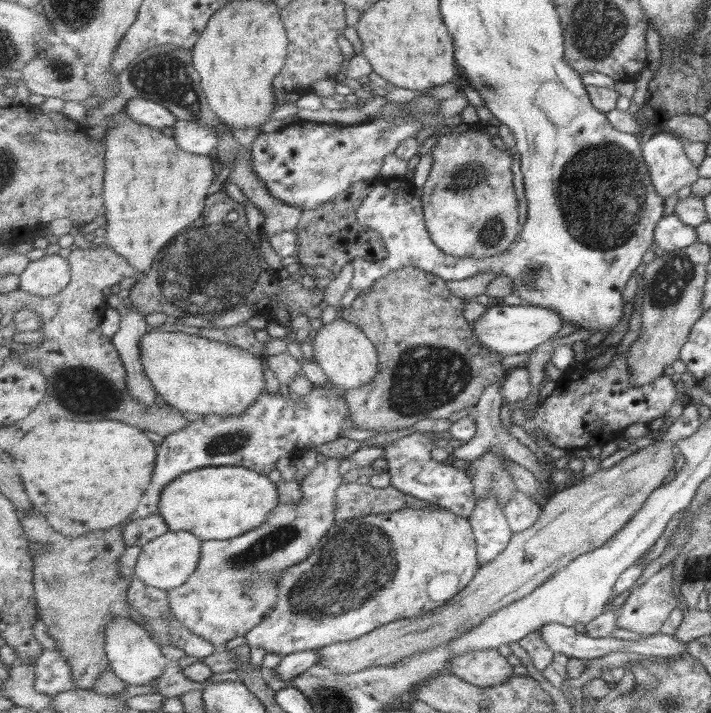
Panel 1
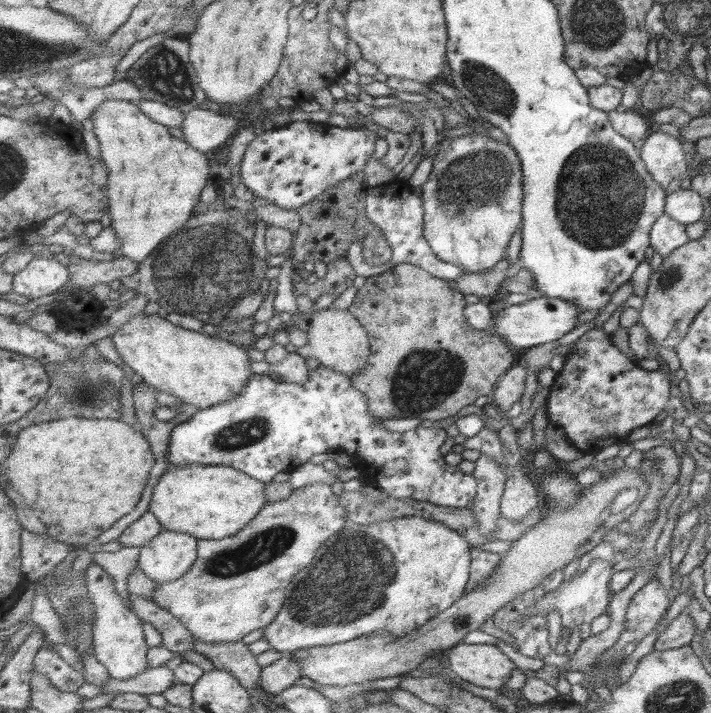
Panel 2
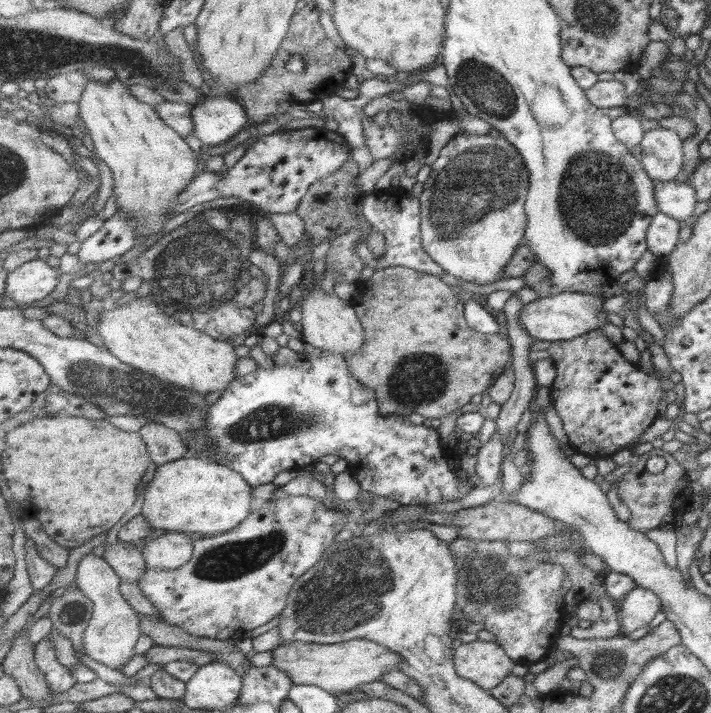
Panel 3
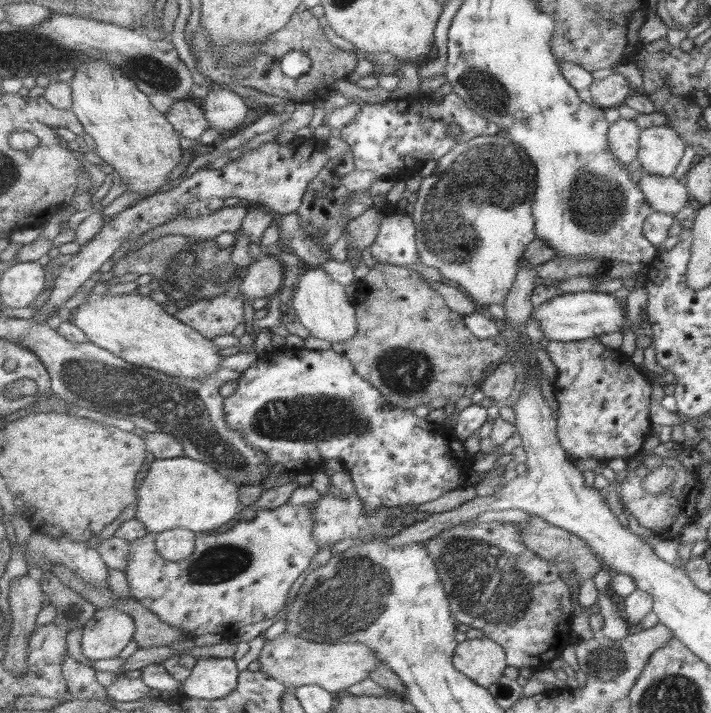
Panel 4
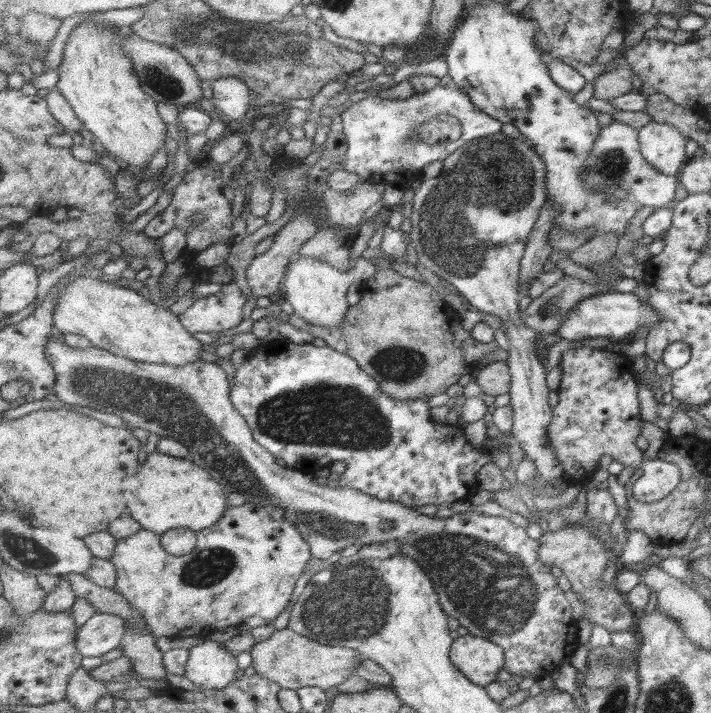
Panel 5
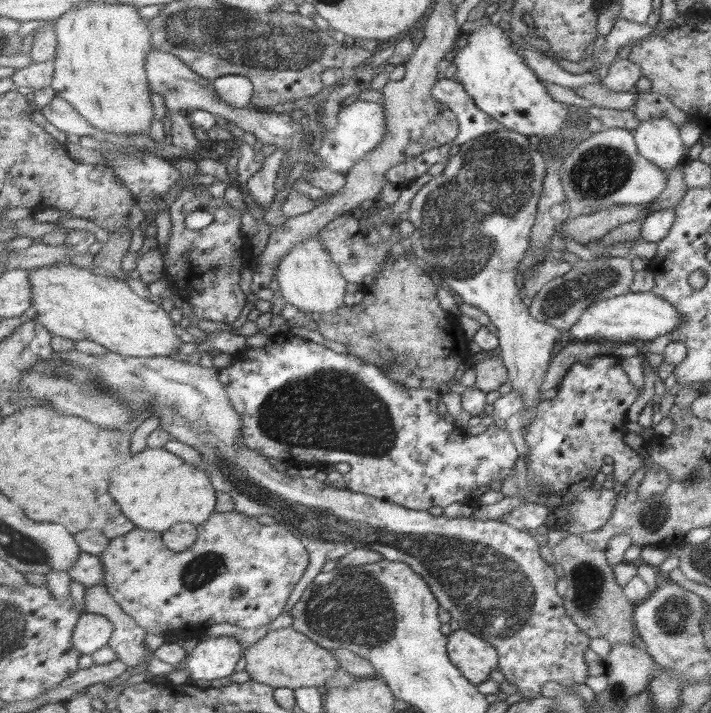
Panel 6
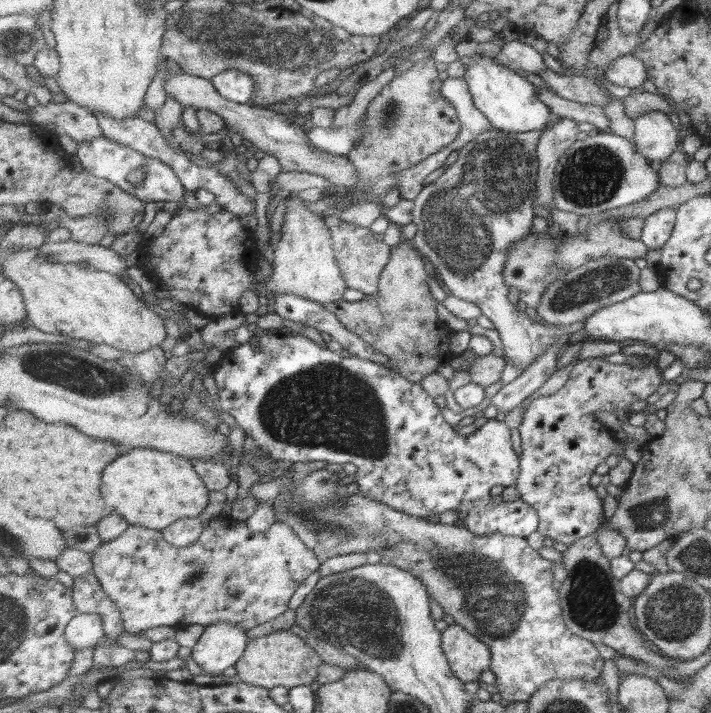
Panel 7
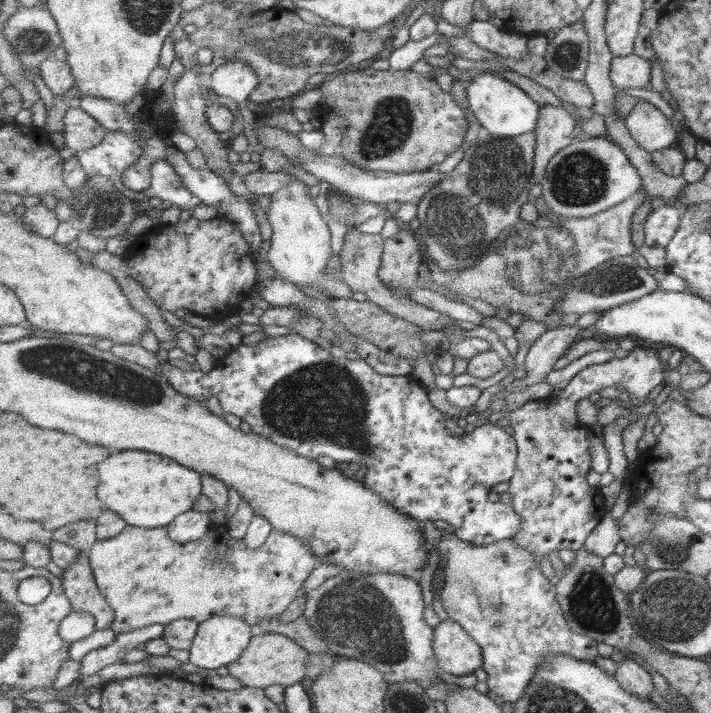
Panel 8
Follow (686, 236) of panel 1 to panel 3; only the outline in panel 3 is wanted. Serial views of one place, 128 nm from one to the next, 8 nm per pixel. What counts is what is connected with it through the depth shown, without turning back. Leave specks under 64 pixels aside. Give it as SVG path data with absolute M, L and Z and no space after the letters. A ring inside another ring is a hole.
M657 211L646 228L646 250L657 258L667 256L678 242L680 222Z

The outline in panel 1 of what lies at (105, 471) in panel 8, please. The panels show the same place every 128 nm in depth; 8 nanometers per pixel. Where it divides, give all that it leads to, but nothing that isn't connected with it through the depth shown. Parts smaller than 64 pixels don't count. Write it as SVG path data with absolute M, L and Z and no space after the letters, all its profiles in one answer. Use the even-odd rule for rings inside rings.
M206 467L171 481L161 494L159 514L173 532L189 531L202 541L227 540L261 526L281 506L278 483L244 467Z

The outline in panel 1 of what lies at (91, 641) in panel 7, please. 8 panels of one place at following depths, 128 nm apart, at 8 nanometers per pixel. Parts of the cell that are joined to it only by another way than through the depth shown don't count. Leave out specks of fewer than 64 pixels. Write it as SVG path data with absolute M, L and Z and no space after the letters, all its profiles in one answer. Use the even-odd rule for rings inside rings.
M115 617L106 626L106 651L115 674L129 685L150 684L163 674L171 662L145 627L127 617Z

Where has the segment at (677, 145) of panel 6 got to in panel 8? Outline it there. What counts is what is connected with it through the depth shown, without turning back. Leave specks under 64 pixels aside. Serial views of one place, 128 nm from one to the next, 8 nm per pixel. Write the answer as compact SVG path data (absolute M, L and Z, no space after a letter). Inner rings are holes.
M646 101L637 102L633 110L623 118L627 132L639 145L639 148L650 152L667 148L675 142L677 131L661 111Z

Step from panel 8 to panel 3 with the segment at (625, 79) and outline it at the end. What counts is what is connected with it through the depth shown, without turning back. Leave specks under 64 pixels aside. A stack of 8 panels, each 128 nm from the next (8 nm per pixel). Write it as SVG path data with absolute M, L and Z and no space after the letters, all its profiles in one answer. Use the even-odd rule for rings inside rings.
M601 80L583 90L583 93L590 104L601 110L608 110L624 105L628 88L629 84L625 80Z

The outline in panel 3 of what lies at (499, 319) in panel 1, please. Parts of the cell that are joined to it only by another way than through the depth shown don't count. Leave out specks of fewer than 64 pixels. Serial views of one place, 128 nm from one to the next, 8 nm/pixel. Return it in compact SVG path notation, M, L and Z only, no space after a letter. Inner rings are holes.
M554 292L548 297L539 297L535 302L524 305L520 314L521 324L535 340L546 340L550 343L558 340L574 339L591 330L601 328L606 322L601 309L604 299L597 295L578 292Z

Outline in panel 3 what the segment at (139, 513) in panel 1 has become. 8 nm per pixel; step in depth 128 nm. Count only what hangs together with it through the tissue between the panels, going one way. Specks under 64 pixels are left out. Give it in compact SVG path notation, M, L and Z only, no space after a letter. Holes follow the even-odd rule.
M322 351L318 357L306 356L304 363L301 366L274 365L270 369L259 367L257 371L251 372L251 374L237 377L221 393L220 398L210 407L210 418L208 418L206 426L203 427L203 429L199 429L199 431L195 431L193 437L191 437L191 441L183 439L183 444L185 444L187 452L191 452L191 450L195 448L195 442L197 442L197 440L203 440L205 446L211 450L211 457L207 457L207 459L213 461L213 456L223 456L226 465L236 472L239 472L243 476L243 479L253 487L260 484L272 483L279 472L297 472L304 469L306 466L315 466L323 456L336 455L348 462L348 470L355 474L356 478L359 480L362 491L371 493L371 495L383 497L384 499L397 501L400 505L427 506L449 501L458 501L475 488L475 486L468 481L466 481L466 483L461 482L461 480L457 478L456 469L451 470L449 460L451 460L453 456L459 456L455 451L446 449L446 447L441 444L441 436L438 436L437 430L427 428L427 426L422 424L415 425L411 423L407 417L401 415L383 415L378 410L376 392L372 388L365 386L351 372L350 364L346 361L345 357Z

